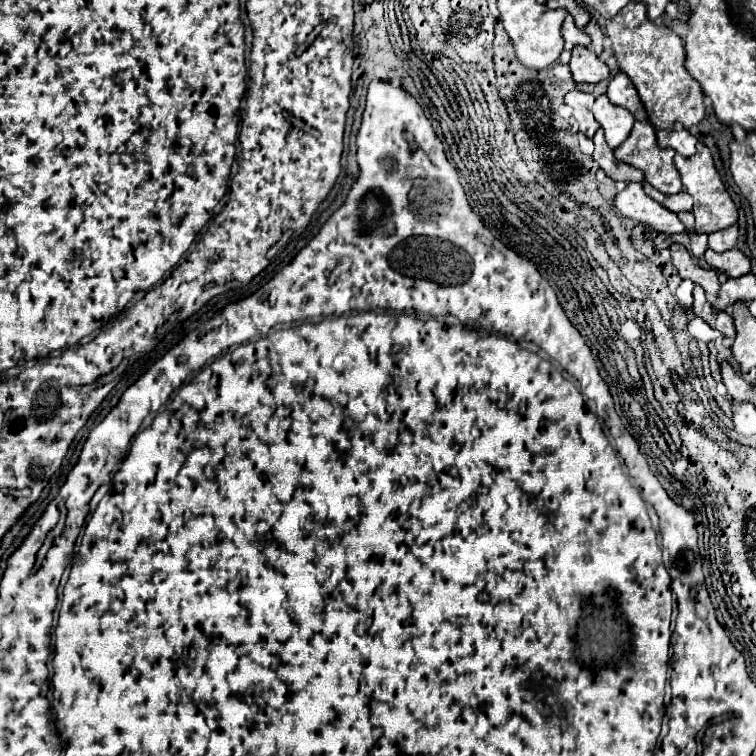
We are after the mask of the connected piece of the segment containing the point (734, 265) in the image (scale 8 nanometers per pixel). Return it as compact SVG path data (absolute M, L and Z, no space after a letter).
M708 249L704 253L704 259L712 269L724 271L728 277L740 277L744 273L750 273L750 259L740 249L730 249L726 253L716 253Z

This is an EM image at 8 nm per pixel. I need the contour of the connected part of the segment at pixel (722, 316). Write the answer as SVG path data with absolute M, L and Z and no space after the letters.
M720 311L716 313L714 321L712 321L712 327L718 329L722 335L726 337L734 337L734 323L732 323L732 317L726 313L726 311Z

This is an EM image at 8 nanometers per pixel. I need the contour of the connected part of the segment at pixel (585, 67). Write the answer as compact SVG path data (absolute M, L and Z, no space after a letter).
M574 47L570 59L570 71L576 83L600 83L610 77L608 65L588 47Z

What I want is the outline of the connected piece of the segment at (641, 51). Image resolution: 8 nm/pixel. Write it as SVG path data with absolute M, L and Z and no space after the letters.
M628 3L614 19L608 21L606 31L612 39L612 49L620 69L632 79L654 129L668 129L676 121L690 129L704 119L704 93L692 75L686 73L682 39L666 25L650 21L646 17L644 3Z

